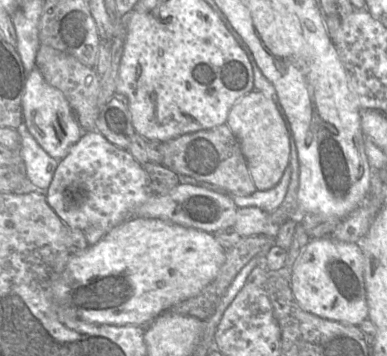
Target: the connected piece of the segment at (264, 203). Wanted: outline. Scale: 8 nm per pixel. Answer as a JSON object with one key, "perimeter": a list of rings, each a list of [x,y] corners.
{"perimeter":[[[288,166],[284,171],[279,183],[275,187],[265,191],[256,190],[253,194],[248,196],[236,195],[222,187],[205,181],[199,181],[187,175],[179,175],[179,183],[203,187],[208,190],[212,190],[216,193],[227,196],[228,198],[233,200],[233,202],[238,208],[257,207],[269,214],[282,205],[288,189],[290,178],[291,169]]]}

